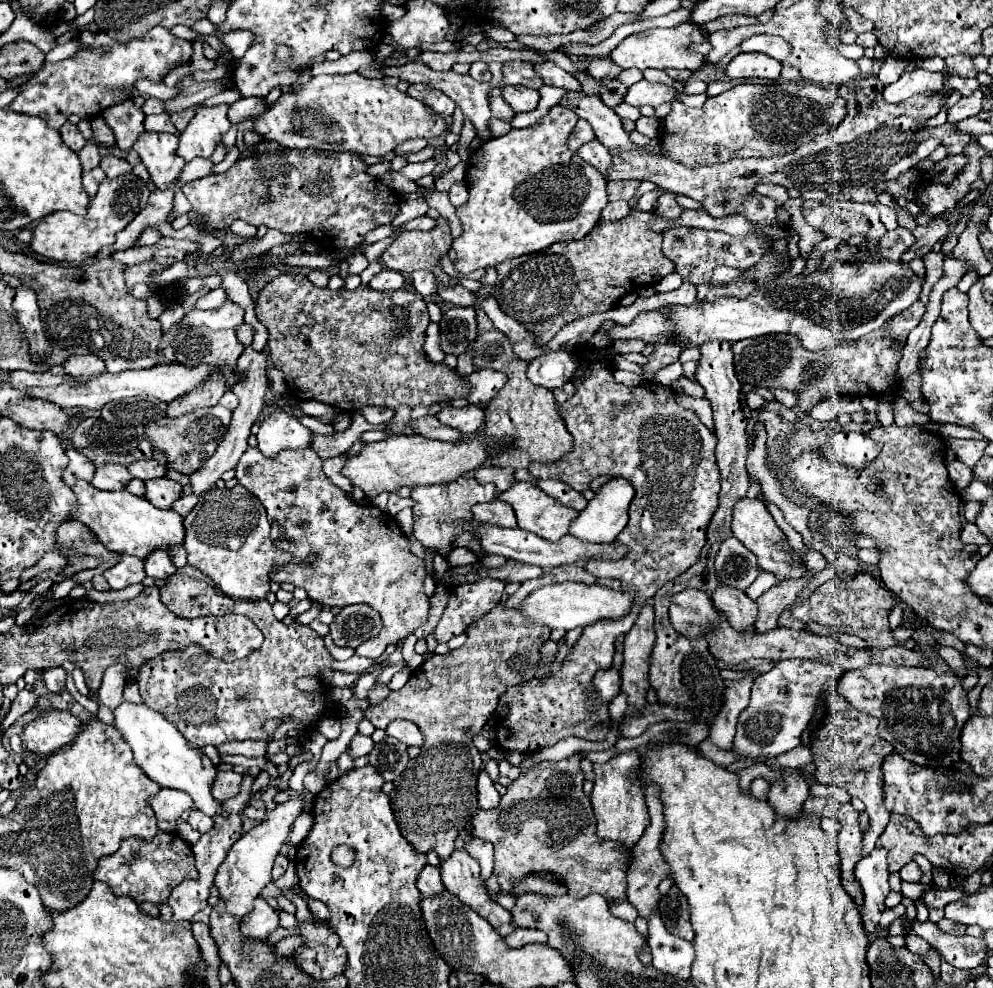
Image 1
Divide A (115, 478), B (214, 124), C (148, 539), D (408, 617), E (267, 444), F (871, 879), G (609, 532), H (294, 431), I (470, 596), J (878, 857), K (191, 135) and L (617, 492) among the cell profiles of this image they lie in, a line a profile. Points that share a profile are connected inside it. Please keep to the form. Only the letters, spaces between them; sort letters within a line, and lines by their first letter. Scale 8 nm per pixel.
A
B K
C
D
E H
F J
G L
I

